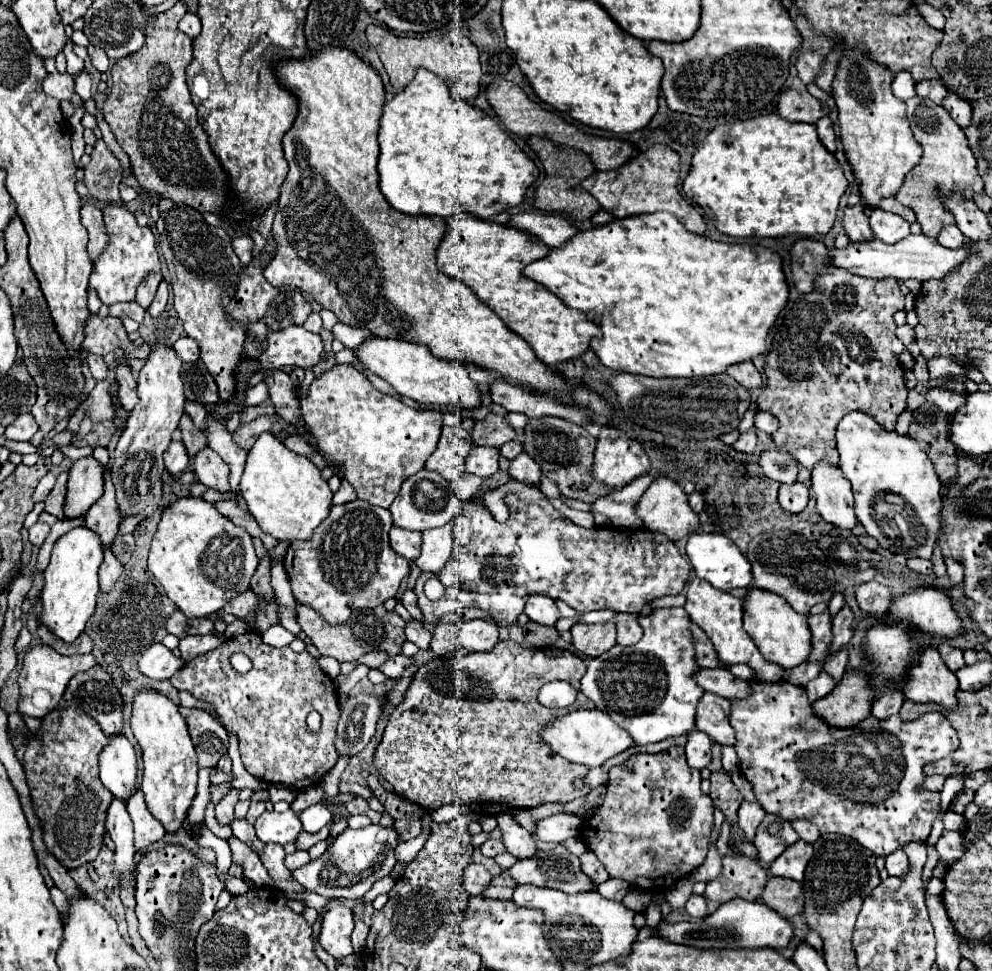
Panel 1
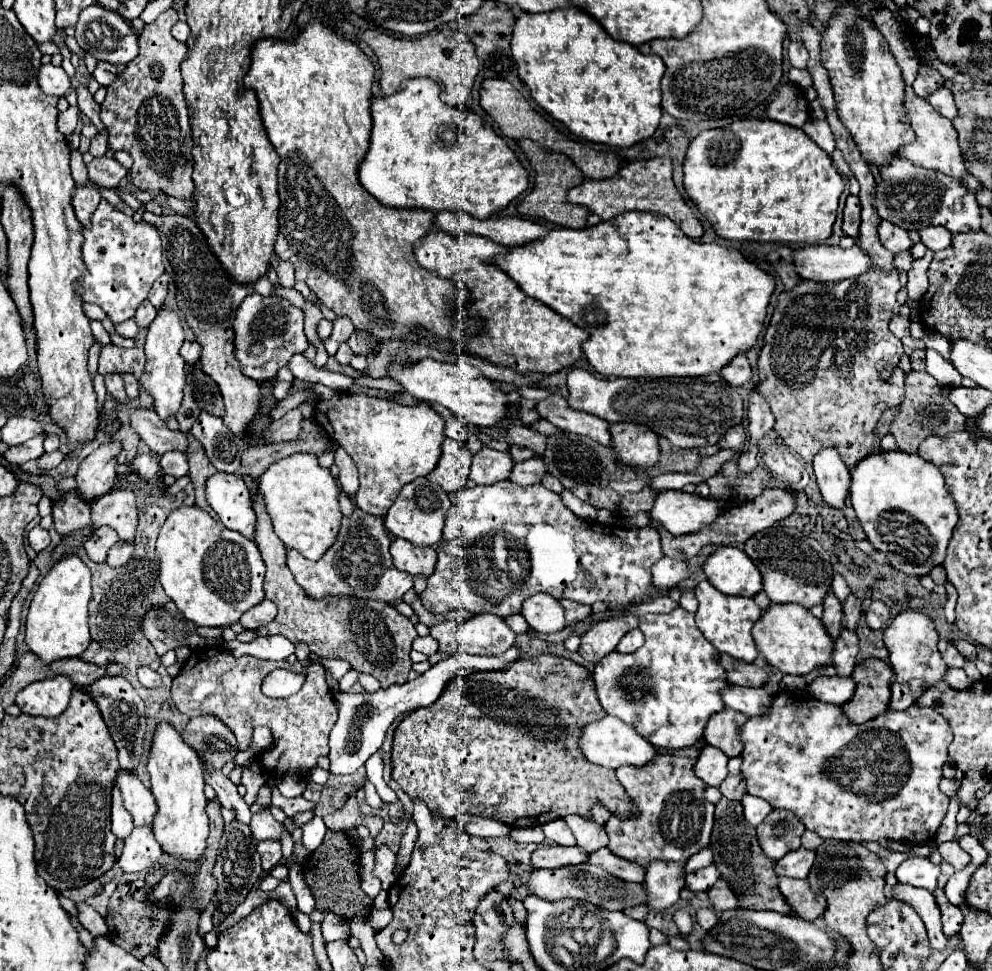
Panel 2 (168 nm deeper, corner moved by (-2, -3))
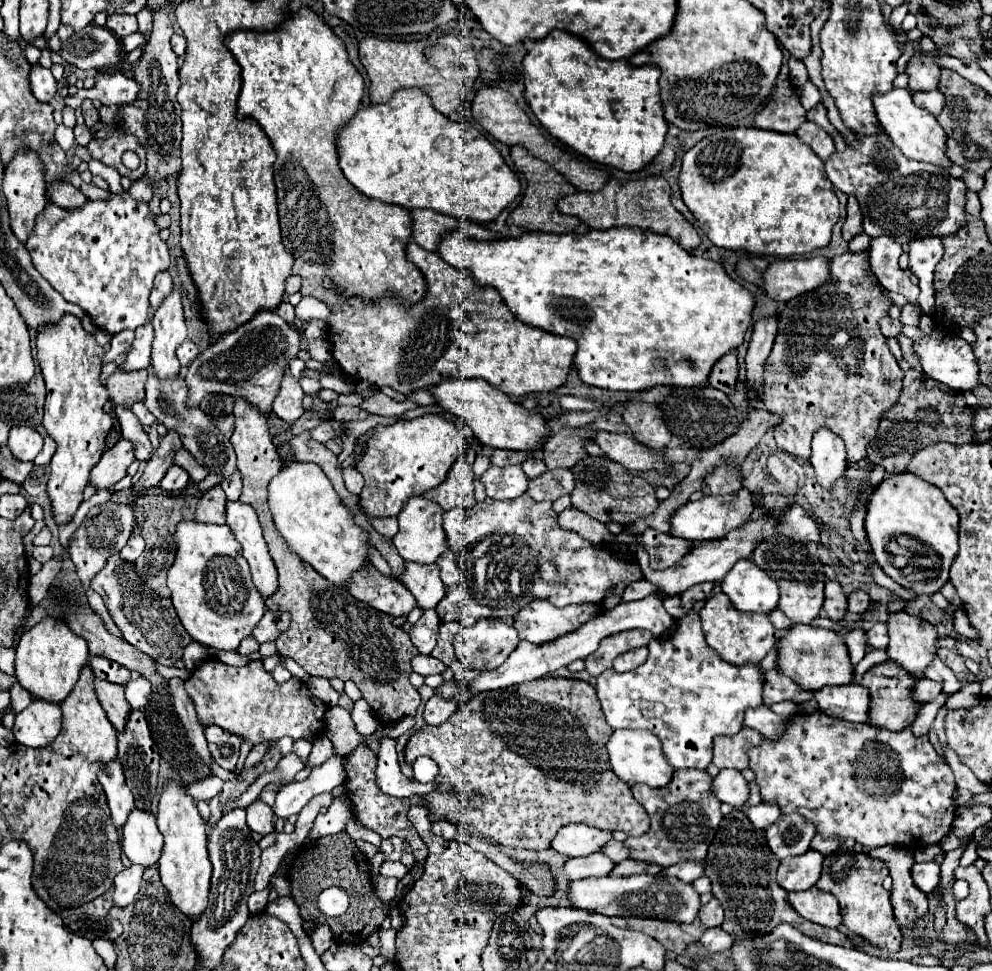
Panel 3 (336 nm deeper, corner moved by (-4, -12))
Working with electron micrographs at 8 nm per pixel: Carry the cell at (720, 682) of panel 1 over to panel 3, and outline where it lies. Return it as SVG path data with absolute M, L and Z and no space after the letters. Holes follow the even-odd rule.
M759 705L755 709L745 711L745 725L759 731L765 739L775 739L775 737L783 735L785 725L781 723L781 719L787 721L785 717L775 715L771 711L771 707L767 707L767 705Z

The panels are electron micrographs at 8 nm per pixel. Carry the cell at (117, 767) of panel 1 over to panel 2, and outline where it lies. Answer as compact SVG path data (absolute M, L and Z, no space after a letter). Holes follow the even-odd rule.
M119 772L117 774L117 784L121 788L125 808L133 816L135 826L151 826L153 816L157 814L157 804L153 800L151 790L147 790L141 780L129 772Z

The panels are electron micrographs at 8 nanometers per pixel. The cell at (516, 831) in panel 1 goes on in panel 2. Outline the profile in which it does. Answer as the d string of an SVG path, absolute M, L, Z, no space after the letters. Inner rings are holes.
M539 846L533 852L533 866L535 868L565 868L565 866L577 866L577 864L585 864L589 858L589 852L571 846L571 848L563 848L563 846Z

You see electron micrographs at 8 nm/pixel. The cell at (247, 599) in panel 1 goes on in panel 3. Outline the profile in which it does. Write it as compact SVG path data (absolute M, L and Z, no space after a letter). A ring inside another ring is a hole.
M265 611L265 615L263 615L263 619L259 621L259 625L253 629L253 637L257 639L257 643L275 641L275 637L279 637L283 631L287 631L289 619L291 619L289 613Z

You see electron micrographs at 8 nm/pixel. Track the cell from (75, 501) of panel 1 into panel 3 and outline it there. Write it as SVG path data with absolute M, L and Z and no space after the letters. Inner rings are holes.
M119 439L115 447L105 451L101 461L91 469L89 485L93 485L95 489L109 489L127 475L127 467L133 461L133 445L127 439Z

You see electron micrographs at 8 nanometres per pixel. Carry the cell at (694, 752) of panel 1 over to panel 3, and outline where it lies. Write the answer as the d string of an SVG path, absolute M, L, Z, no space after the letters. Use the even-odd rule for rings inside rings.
M721 769L719 775L713 779L711 793L721 801L733 807L741 807L749 797L749 787L743 775L735 769Z

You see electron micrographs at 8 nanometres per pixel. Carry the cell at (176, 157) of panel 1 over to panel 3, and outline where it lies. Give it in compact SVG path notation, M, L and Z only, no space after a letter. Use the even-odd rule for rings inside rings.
M155 11L149 43L133 69L133 79L139 83L141 91L133 103L121 103L117 111L117 127L123 133L135 135L139 145L147 151L145 179L151 185L157 185L167 177L177 177L181 171L181 105L175 99L179 91L179 57L169 45L171 35L173 25L169 15Z

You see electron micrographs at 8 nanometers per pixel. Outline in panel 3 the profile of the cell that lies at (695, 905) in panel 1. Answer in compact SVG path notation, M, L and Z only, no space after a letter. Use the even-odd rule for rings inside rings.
M713 927L713 929L705 929L701 943L705 945L707 951L727 951L733 943L733 937L725 933L721 927Z

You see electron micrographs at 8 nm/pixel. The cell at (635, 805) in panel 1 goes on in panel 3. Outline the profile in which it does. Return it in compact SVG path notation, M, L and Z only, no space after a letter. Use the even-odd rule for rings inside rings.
M677 769L669 785L653 789L647 785L633 785L633 797L643 805L651 817L649 833L641 837L627 837L625 847L629 849L629 859L655 863L661 867L677 865L683 861L703 863L707 849L713 841L715 829L719 827L723 815L719 811L719 799L711 793L713 777L703 769Z

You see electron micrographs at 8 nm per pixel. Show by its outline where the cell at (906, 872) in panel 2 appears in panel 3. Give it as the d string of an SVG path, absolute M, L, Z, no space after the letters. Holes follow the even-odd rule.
M935 861L915 863L911 869L911 877L923 893L933 893L935 887L939 885L939 865Z

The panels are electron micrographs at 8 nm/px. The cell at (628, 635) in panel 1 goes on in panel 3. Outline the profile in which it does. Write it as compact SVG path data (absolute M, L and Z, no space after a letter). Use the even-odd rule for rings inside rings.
M647 647L631 649L631 651L623 653L623 655L619 655L619 657L613 661L613 667L615 667L615 671L619 671L619 673L631 671L631 669L639 667L639 665L647 659L647 653L649 653L649 651L647 651Z

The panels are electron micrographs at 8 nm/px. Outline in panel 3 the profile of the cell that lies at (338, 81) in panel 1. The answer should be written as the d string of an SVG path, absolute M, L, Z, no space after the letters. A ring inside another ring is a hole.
M303 7L295 17L287 19L277 31L271 31L271 33L257 33L257 31L235 31L231 33L227 39L225 39L229 51L233 53L233 57L237 59L237 63L241 65L241 77L243 77L243 87L241 87L241 95L239 95L239 101L237 101L237 117L243 119L243 117L253 117L261 127L263 131L267 133L275 153L277 153L277 161L275 161L275 185L277 185L277 203L279 203L279 219L281 219L281 235L283 235L283 245L285 245L285 251L293 255L295 263L293 263L293 273L301 275L303 279L303 285L301 285L301 295L307 297L317 297L321 299L325 305L329 307L339 307L343 303L347 303L351 297L361 297L363 301L377 301L381 297L385 297L387 293L391 295L397 295L401 299L403 305L413 305L415 301L421 301L427 293L427 281L423 277L423 273L419 269L415 269L415 265L411 265L411 261L407 261L407 253L405 253L405 247L407 247L407 241L411 239L411 227L413 227L413 221L411 221L411 213L399 205L387 205L387 203L381 203L381 201L371 201L367 197L363 197L363 193L359 193L343 175L341 167L339 167L339 151L337 151L337 131L343 129L351 117L355 117L355 113L359 111L359 105L361 105L361 99L363 99L363 93L365 93L365 81L363 77L359 75L359 71L355 69L355 65L349 61L349 55L347 55L347 49L345 49L345 43L323 23L323 19L313 13L309 7ZM329 279L335 289L327 289L323 285L323 281Z

